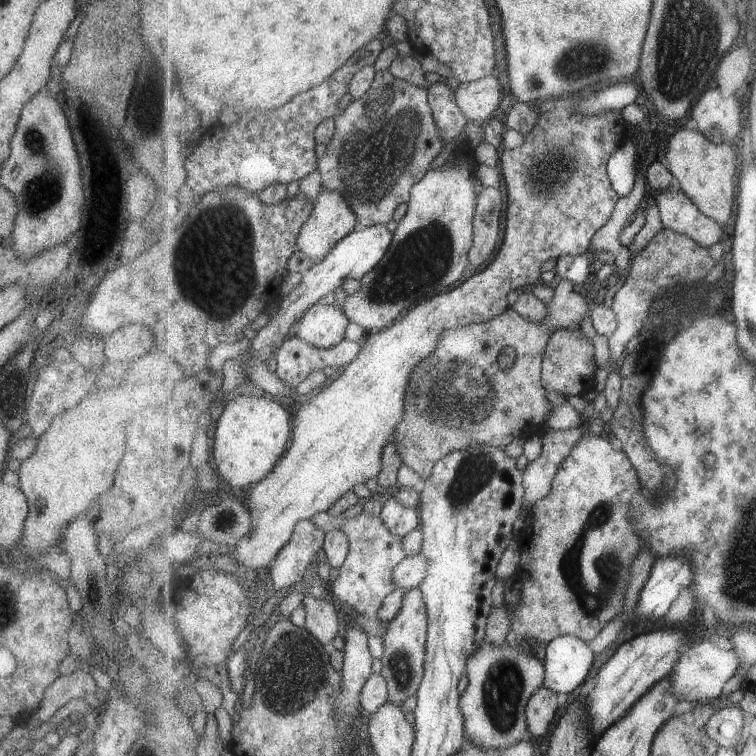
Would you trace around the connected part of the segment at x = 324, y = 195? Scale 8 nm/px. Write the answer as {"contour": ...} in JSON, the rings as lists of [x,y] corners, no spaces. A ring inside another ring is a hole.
{"contour":[[[322,189],[319,198],[314,202],[314,210],[310,219],[303,225],[298,238],[302,256],[307,256],[315,263],[321,262],[333,250],[333,247],[351,234],[358,226],[358,216],[350,201],[340,192]]]}

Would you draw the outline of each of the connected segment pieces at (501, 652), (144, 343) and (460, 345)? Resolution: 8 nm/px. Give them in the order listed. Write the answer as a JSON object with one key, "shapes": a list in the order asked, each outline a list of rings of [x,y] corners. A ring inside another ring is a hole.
{"shapes":[[[[519,642],[516,646],[485,643],[467,659],[468,685],[460,705],[465,717],[467,740],[485,747],[500,749],[523,740],[529,732],[526,713],[530,698],[544,686],[546,665],[529,647]]],[[[126,324],[105,338],[105,350],[102,353],[107,360],[129,362],[143,356],[149,350],[151,340],[151,332],[141,324]]],[[[560,279],[555,288],[554,299],[547,305],[548,315],[541,322],[527,320],[521,313],[509,308],[491,320],[459,325],[442,332],[437,350],[412,372],[406,392],[406,413],[392,438],[398,444],[405,465],[417,472],[423,480],[427,480],[434,471],[434,466],[449,453],[473,445],[503,449],[515,438],[527,439],[543,429],[554,407],[549,402],[548,390],[542,383],[542,362],[547,343],[555,331],[571,328],[573,324],[591,319],[589,314],[593,305],[583,292],[573,290],[573,284],[570,280]],[[505,346],[512,346],[516,351],[515,363],[509,370],[499,368],[499,354]]]]}

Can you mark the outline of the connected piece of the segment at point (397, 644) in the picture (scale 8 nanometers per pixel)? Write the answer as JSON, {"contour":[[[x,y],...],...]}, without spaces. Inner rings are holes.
{"contour":[[[420,587],[408,588],[399,614],[390,622],[385,632],[384,655],[381,658],[381,673],[386,677],[390,692],[389,700],[400,705],[409,696],[416,696],[422,683],[426,664],[428,641],[428,608]]]}

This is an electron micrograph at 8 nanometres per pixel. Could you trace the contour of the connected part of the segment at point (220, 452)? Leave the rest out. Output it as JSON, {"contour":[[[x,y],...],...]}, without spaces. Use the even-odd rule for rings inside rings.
{"contour":[[[253,391],[239,395],[223,409],[214,433],[213,456],[219,474],[231,487],[245,488],[266,478],[277,466],[279,459],[287,452],[287,442],[292,438],[294,426],[291,418],[281,404],[271,402],[260,393]]]}

